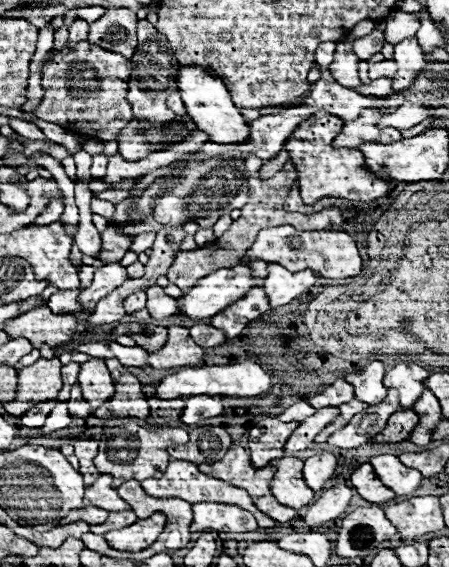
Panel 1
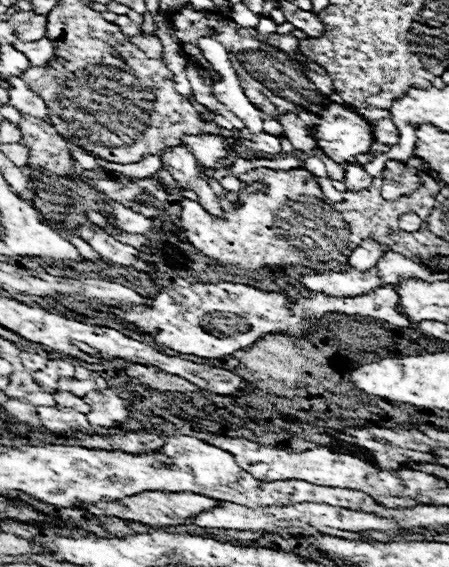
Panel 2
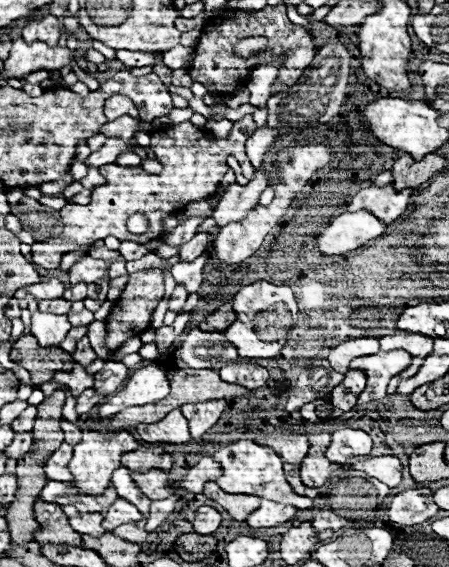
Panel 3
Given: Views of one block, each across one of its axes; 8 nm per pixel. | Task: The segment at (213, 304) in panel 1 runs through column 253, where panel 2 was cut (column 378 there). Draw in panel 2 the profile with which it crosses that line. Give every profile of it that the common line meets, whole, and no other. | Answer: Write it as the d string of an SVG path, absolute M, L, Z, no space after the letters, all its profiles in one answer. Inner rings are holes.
M354 268L346 272L324 272L324 274L312 274L302 276L302 284L310 292L322 292L328 296L362 296L382 286L382 280L378 276L376 268L370 268L366 272L358 272Z

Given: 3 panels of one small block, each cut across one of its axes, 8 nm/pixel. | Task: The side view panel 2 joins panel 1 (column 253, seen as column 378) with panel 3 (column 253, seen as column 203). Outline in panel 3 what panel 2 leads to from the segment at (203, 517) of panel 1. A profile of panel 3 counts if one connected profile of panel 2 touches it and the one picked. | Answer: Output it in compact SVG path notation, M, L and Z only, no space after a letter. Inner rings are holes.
M262 500L260 508L254 510L246 522L252 528L272 528L272 526L280 526L280 524L292 520L296 516L296 512L298 512L298 508L294 508L294 506L278 504L272 500Z

